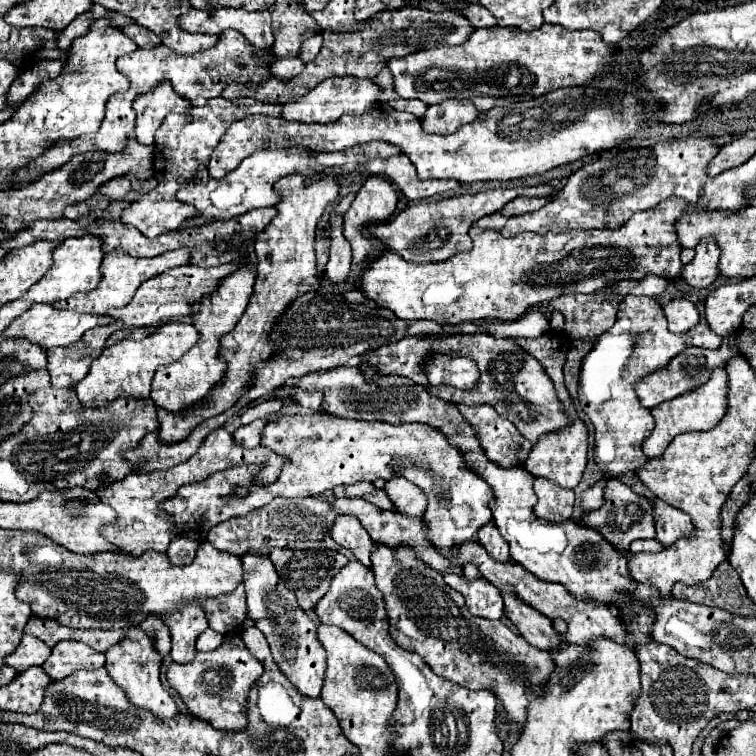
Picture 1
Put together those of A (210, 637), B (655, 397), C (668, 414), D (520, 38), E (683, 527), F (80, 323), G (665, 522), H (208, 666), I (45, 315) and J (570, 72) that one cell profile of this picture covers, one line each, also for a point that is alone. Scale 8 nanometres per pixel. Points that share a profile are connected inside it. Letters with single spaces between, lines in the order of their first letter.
A
B
C
D J
E G
F I
H

